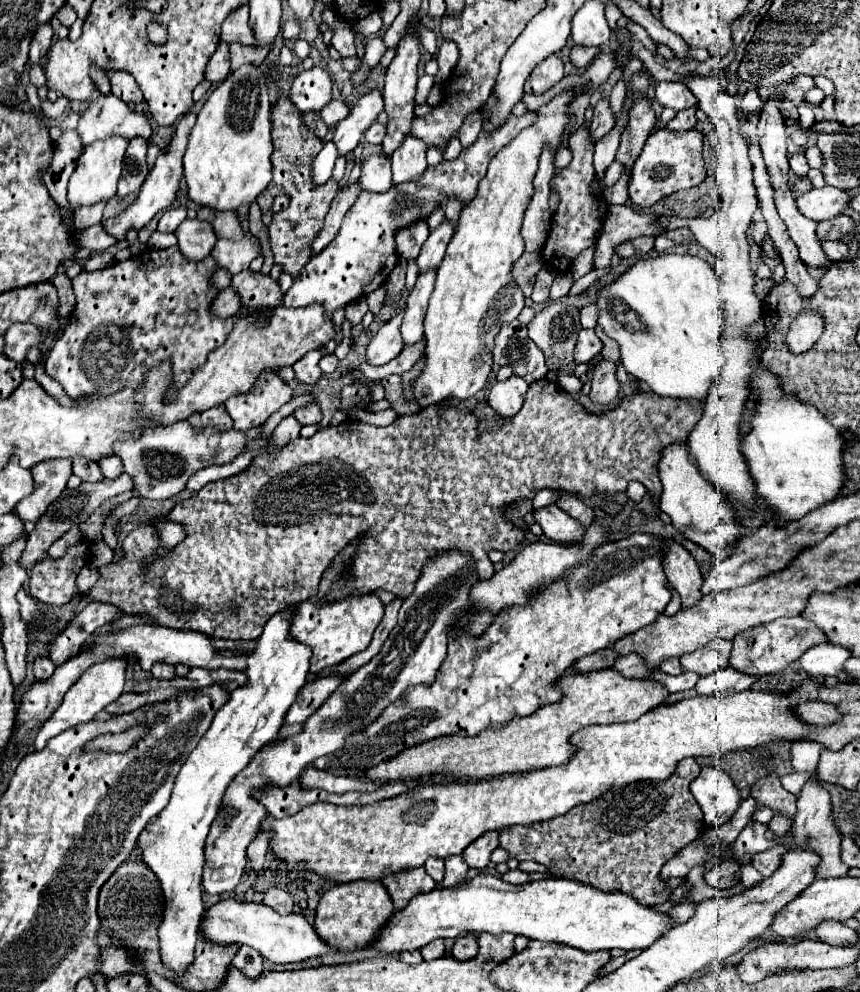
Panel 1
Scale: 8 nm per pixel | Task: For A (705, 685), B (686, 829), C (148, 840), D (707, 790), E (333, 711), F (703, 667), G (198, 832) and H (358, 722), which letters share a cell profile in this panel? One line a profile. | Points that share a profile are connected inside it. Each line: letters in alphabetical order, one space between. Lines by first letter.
A
B
C G
D
E H
F

